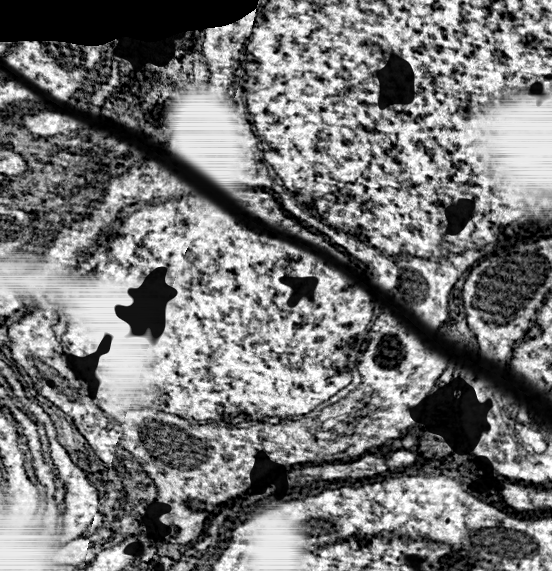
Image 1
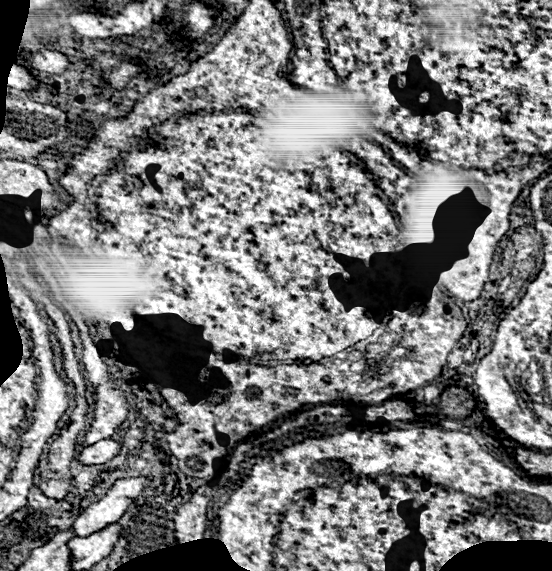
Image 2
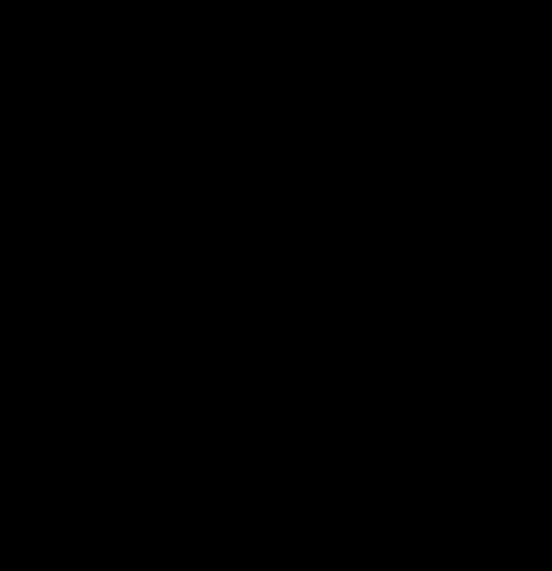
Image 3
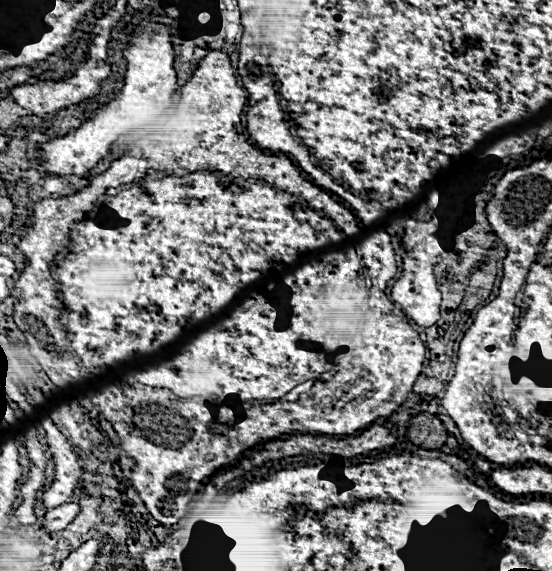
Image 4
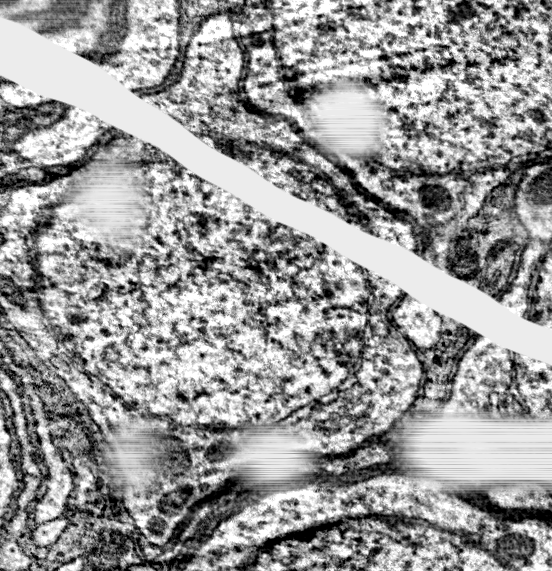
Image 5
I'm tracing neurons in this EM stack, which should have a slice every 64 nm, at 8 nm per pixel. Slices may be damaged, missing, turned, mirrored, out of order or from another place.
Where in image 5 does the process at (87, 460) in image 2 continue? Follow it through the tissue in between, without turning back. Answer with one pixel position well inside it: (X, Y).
(45, 534)

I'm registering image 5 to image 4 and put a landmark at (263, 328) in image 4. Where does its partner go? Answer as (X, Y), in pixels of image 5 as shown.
(267, 352)

